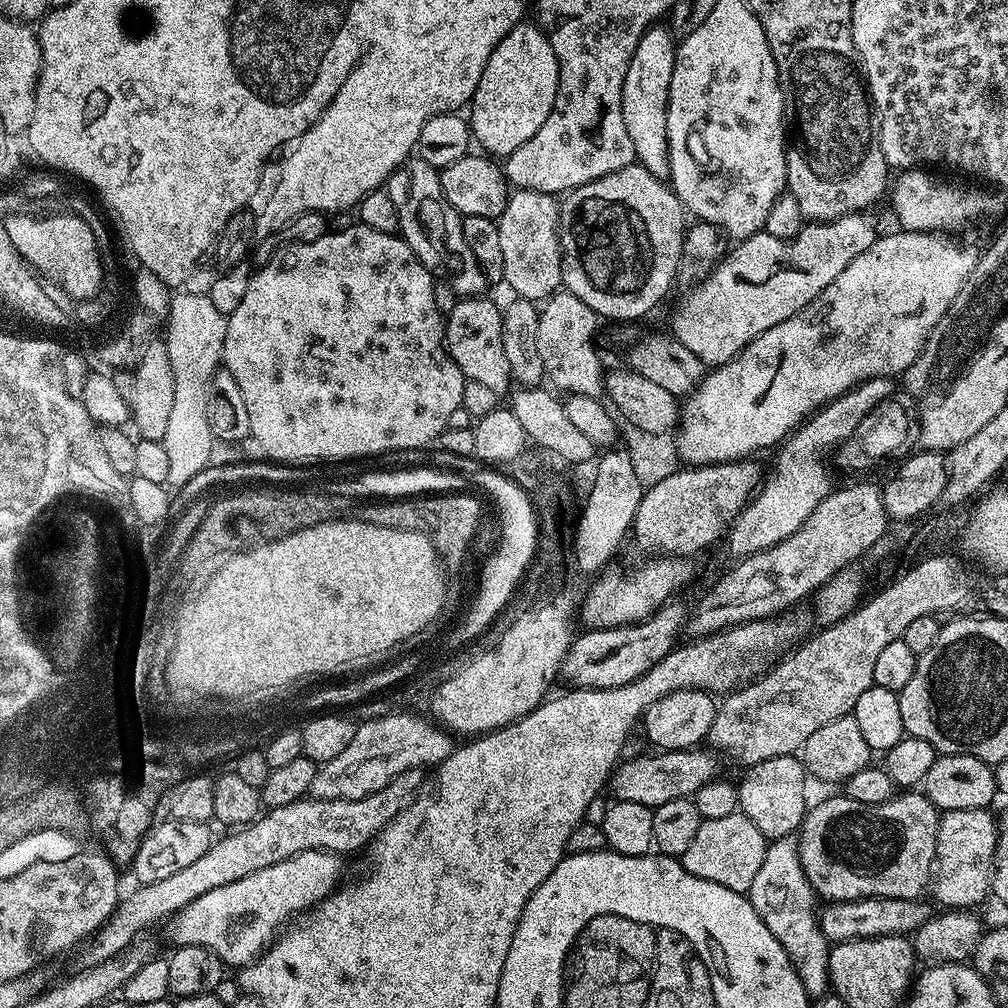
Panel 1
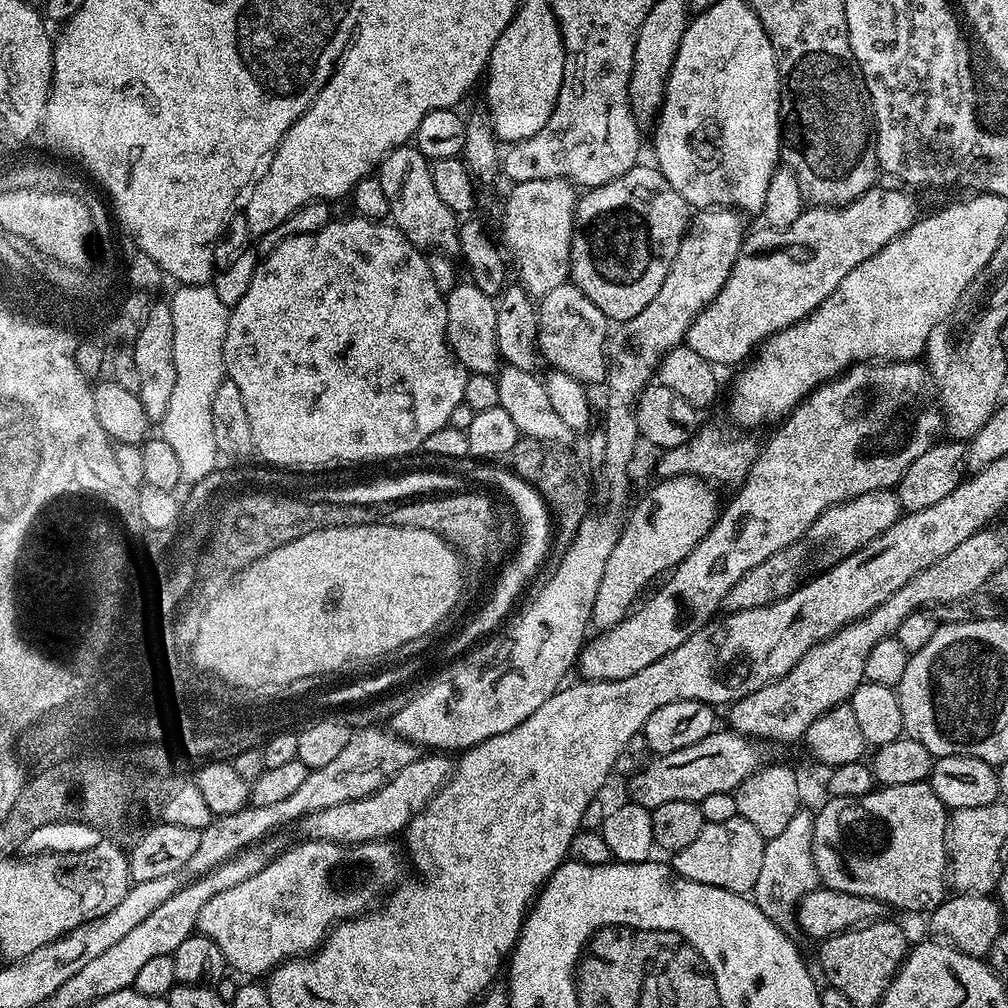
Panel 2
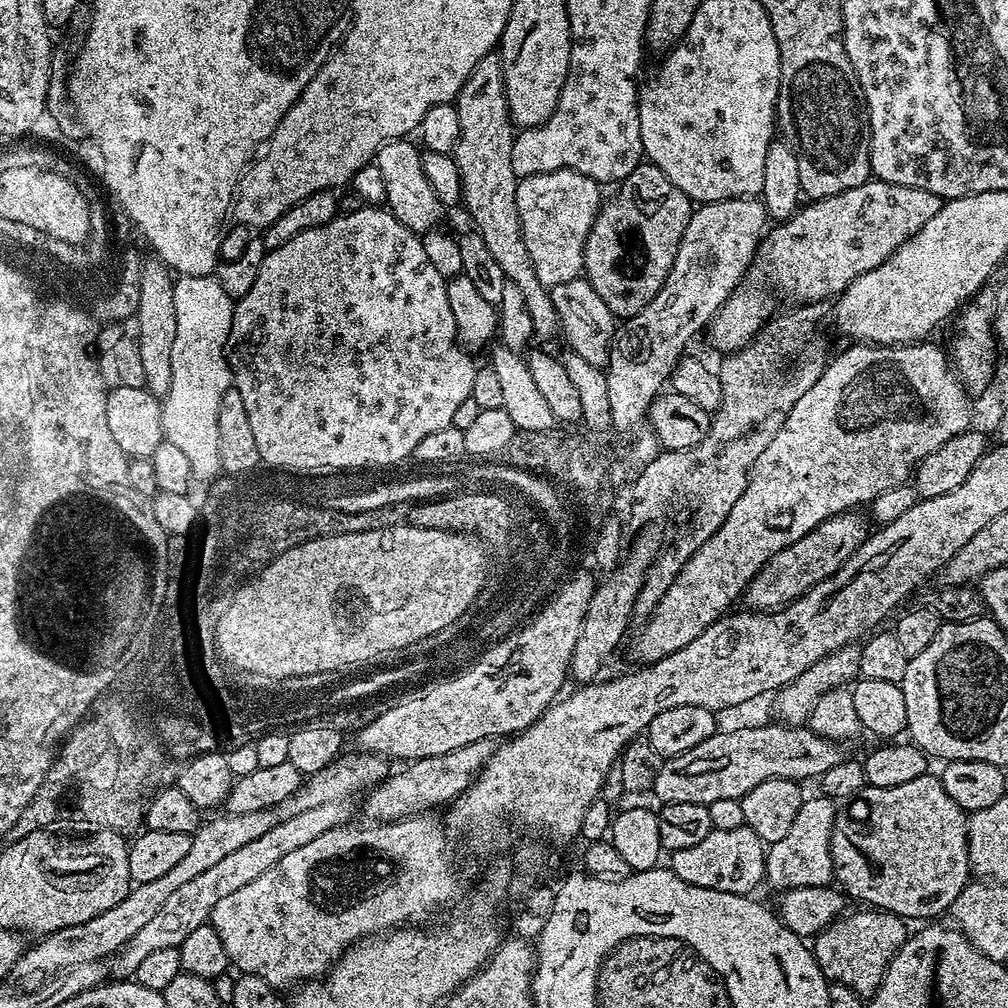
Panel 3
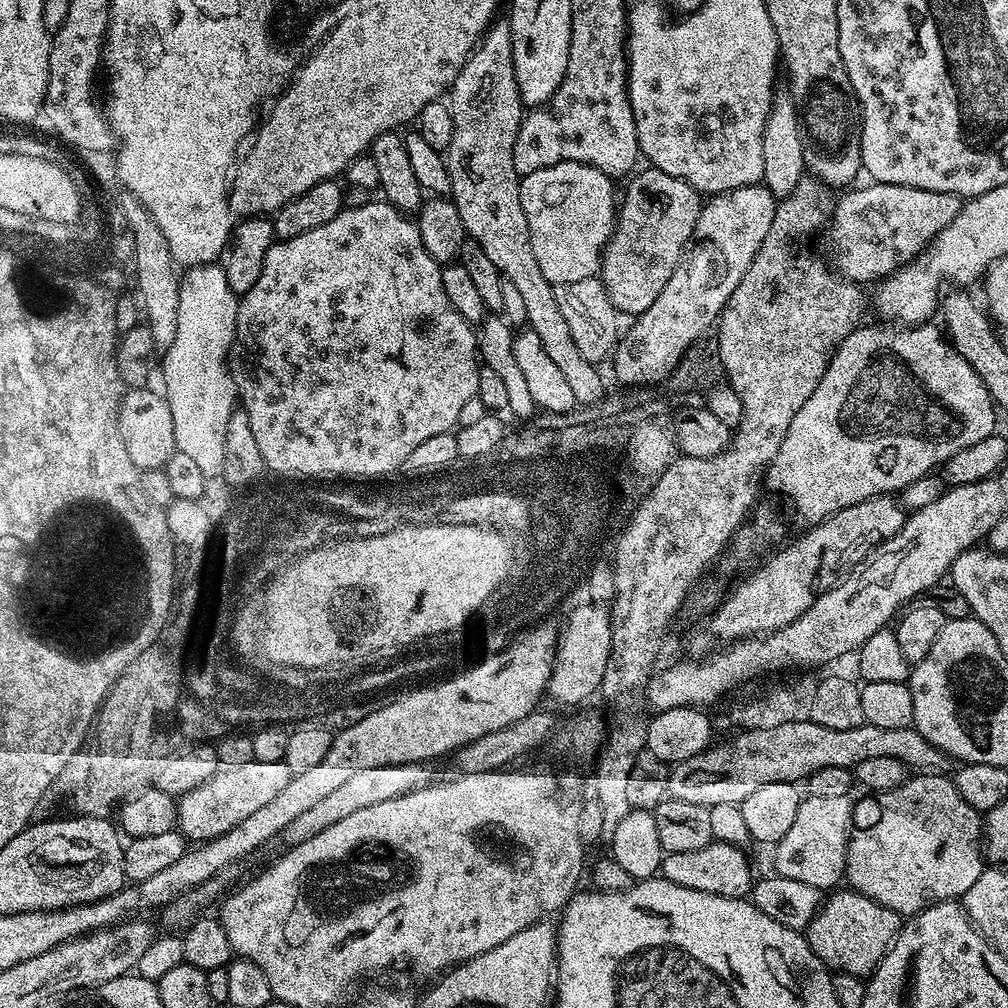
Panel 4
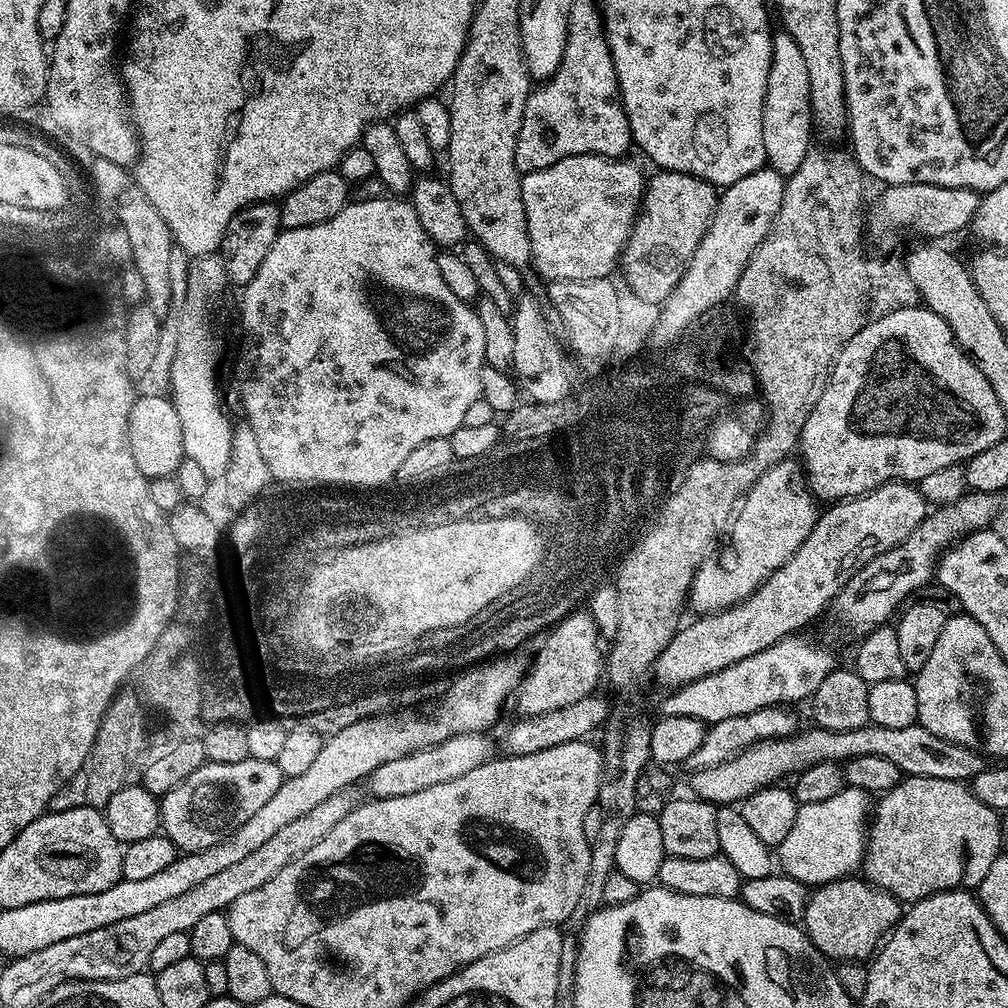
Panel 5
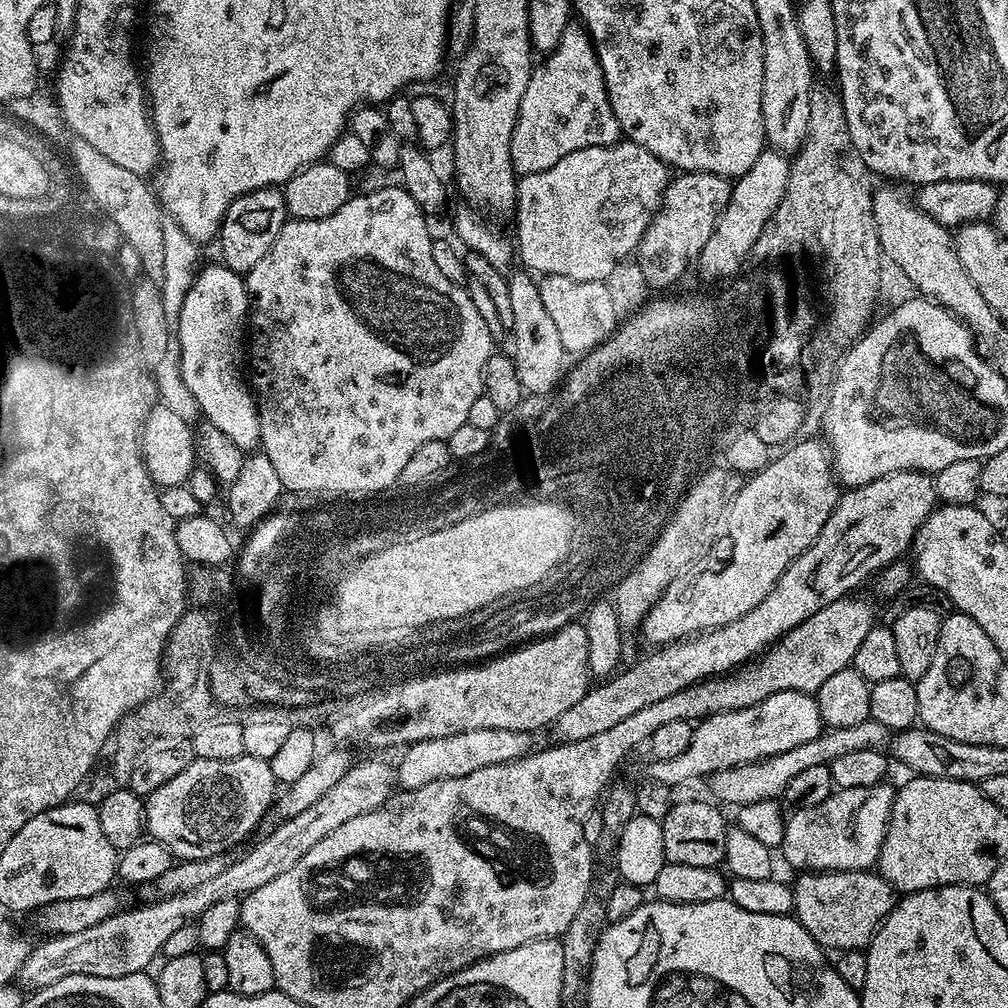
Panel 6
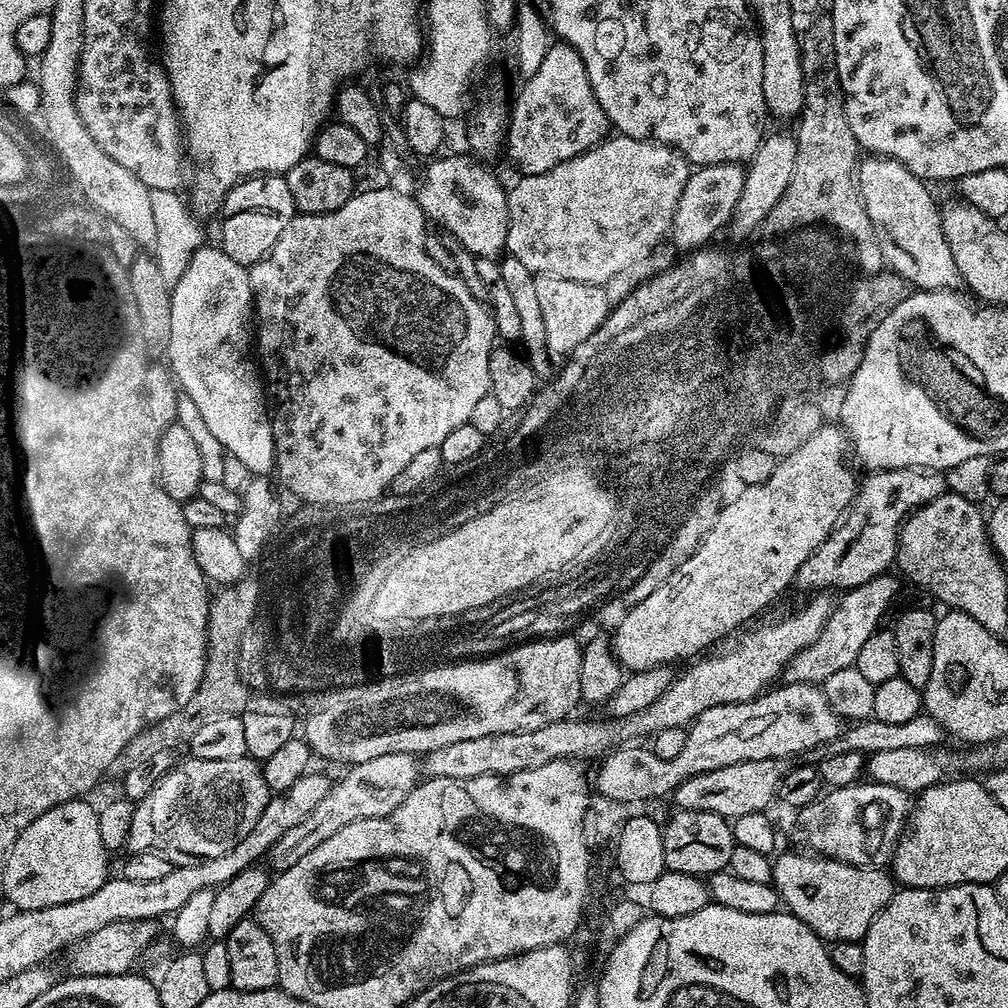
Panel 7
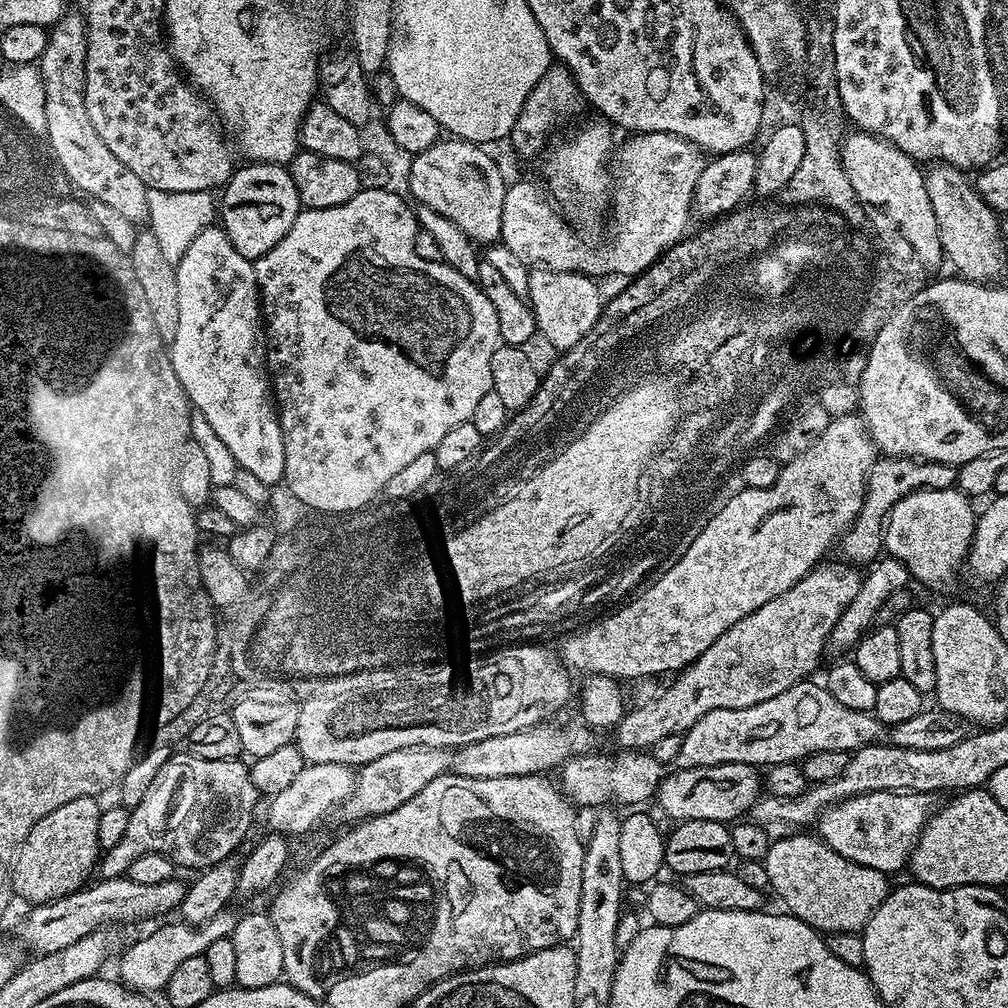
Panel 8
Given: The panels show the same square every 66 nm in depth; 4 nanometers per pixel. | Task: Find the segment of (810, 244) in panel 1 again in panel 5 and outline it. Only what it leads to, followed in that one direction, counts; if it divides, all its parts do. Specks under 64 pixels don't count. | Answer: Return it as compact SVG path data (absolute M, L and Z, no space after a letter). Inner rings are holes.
M894 184L883 189L884 193L871 204L866 212L866 232L876 240L888 240L909 228L921 232L921 237L940 242L943 236L952 236L971 225L980 205L981 193L969 188L930 186L929 184Z

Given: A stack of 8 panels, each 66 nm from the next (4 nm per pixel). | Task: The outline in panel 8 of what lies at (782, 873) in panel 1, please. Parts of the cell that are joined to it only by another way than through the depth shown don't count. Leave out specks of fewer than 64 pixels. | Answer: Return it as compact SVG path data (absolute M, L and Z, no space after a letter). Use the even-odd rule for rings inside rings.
M871 792L840 800L820 813L814 828L830 850L850 862L893 874L912 859L918 838L936 811L931 792Z

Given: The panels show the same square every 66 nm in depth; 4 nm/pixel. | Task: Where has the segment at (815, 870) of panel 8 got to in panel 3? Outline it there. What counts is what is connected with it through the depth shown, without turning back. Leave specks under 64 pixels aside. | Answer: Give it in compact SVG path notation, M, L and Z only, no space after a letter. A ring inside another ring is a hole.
M849 911L837 918L811 941L810 947L826 979L850 986L861 998L870 998L878 990L894 954L908 939L910 928L903 916L892 912L860 911L864 912Z

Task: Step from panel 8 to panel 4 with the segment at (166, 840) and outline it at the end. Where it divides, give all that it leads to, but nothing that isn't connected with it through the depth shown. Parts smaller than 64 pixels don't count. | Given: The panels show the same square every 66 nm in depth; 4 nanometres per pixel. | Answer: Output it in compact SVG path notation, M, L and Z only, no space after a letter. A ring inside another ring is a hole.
M252 759L244 765L221 767L205 784L179 797L176 806L178 831L188 842L216 840L282 794L282 789L292 781L293 775L290 766L286 766L283 760L258 762Z

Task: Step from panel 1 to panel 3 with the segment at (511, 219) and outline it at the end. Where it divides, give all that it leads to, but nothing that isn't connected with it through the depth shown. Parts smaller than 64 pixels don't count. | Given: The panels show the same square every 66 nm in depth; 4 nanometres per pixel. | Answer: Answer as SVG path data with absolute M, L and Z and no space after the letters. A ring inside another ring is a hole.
M554 170L525 176L516 185L518 218L522 226L522 238L530 252L530 262L538 282L548 289L562 282L581 279L584 270L584 243L592 221L602 203L601 185L586 174L574 170Z

